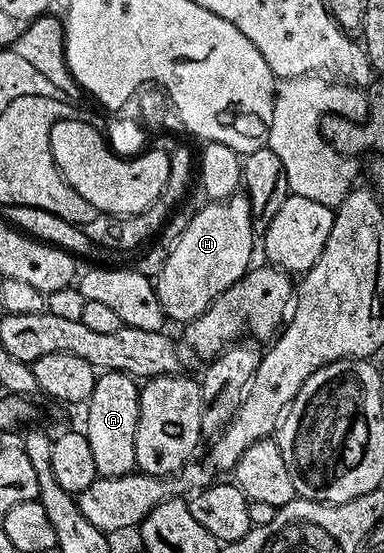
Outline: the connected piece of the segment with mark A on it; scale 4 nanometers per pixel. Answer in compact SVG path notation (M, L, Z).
M104 371L96 378L91 398L85 404L87 427L85 434L93 461L97 465L97 476L104 479L130 475L136 470L137 417L139 416L140 384L134 375L120 371Z

